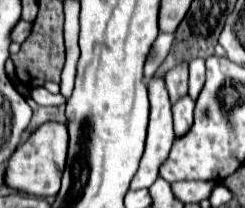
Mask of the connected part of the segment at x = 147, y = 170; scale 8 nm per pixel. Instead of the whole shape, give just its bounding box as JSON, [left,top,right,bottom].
[131,75,175,189]

